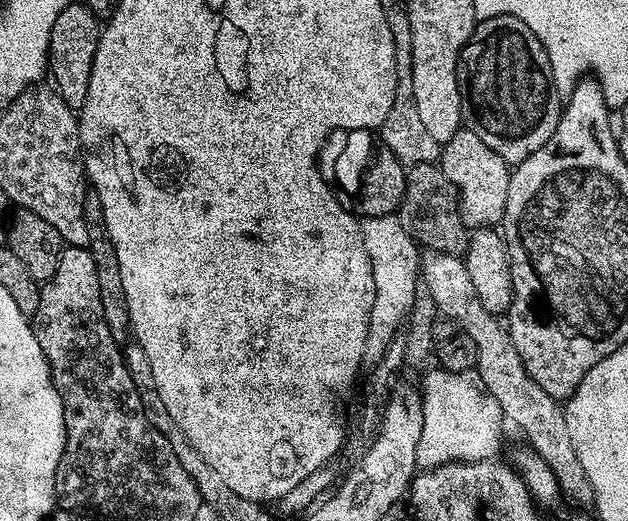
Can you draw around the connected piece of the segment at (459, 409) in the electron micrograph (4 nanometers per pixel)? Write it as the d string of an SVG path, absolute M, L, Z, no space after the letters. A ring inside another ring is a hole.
M434 366L421 379L424 431L420 434L420 446L416 446L417 467L425 470L464 460L495 459L499 455L504 417L502 407L492 398L478 371L453 372Z

